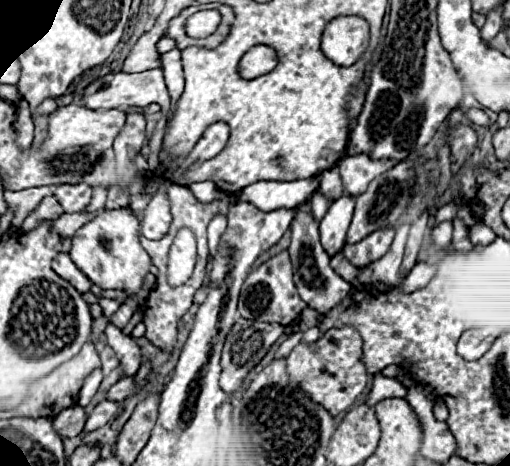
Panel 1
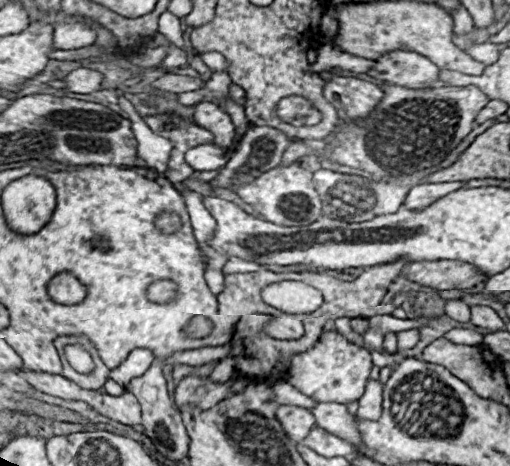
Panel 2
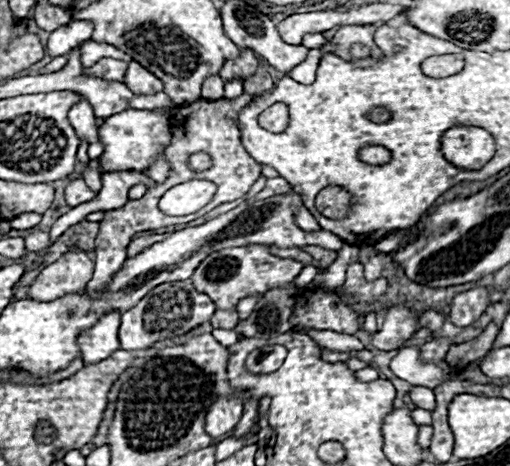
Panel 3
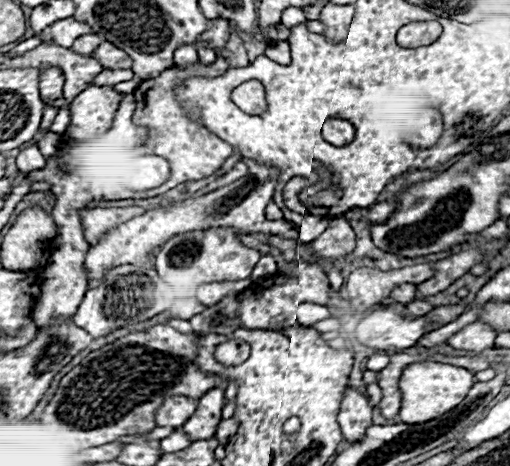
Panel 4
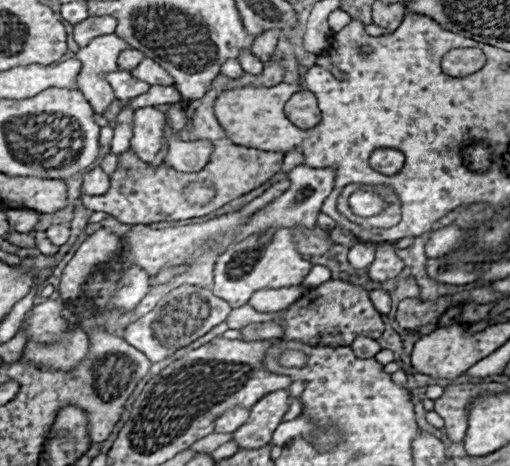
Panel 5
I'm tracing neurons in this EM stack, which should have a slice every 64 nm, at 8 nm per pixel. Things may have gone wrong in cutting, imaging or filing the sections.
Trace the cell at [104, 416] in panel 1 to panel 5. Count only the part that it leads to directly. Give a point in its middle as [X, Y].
[21, 240]

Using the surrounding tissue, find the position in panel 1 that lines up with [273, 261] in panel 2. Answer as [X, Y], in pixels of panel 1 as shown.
[215, 253]

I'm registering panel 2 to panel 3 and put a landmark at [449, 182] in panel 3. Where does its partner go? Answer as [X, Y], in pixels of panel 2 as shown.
[63, 174]

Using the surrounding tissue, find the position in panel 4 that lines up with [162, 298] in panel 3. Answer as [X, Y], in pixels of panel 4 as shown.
[125, 281]

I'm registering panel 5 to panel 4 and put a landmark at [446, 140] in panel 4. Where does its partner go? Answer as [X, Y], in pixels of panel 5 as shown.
[503, 170]

